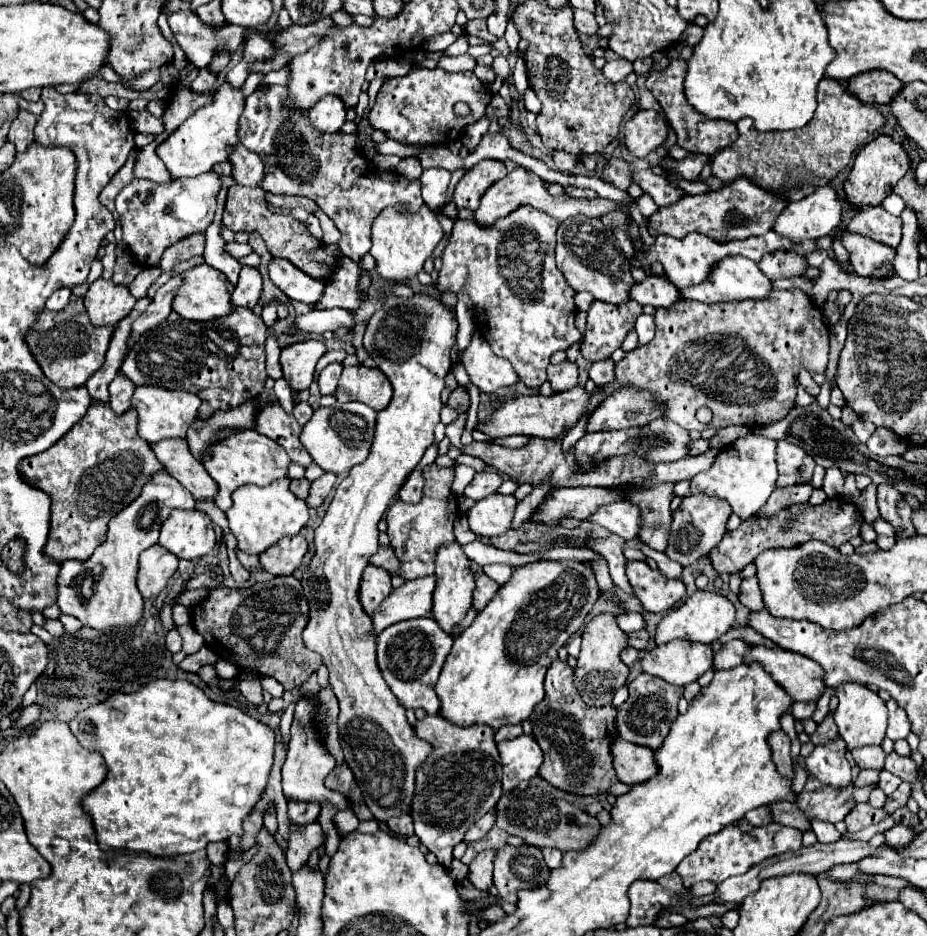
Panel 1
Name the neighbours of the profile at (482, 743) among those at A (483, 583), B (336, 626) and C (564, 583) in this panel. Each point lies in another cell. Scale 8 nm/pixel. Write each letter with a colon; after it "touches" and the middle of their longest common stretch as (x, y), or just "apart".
A: apart
B: touches (420, 766)
C: touches (468, 724)

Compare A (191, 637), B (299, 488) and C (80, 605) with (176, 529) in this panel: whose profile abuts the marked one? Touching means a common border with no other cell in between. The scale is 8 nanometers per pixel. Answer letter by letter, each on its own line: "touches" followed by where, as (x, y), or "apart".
A: apart
B: apart
C: touches (168, 516)

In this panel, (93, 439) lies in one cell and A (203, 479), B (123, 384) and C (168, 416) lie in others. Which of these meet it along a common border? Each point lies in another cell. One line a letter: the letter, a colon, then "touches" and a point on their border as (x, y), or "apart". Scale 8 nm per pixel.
A: touches (156, 456)
B: touches (116, 412)
C: touches (137, 427)

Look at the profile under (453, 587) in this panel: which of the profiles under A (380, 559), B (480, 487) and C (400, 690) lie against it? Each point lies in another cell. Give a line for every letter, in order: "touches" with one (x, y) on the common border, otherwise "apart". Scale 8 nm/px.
A: apart
B: apart
C: touches (441, 627)

